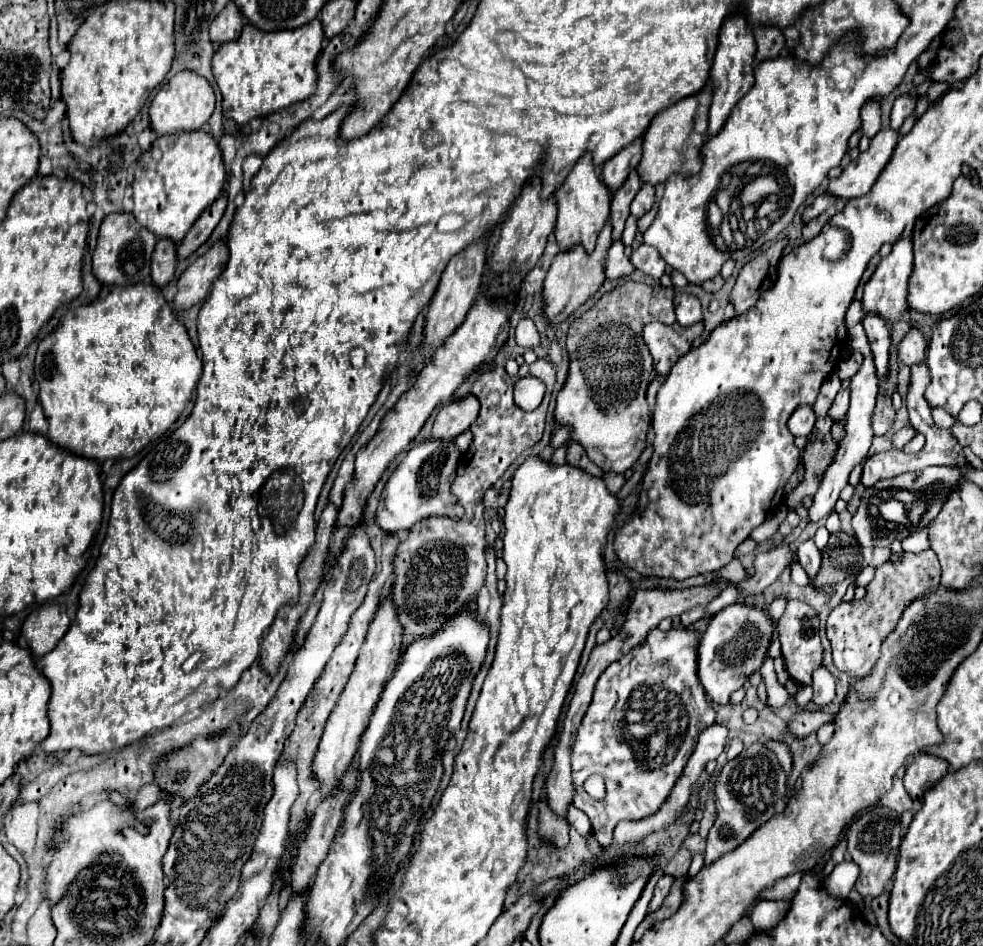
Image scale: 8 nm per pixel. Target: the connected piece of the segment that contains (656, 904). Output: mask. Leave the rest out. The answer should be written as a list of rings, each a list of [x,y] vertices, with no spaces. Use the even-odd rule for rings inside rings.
[[[664,874],[664,876],[658,880],[658,884],[656,884],[656,888],[654,888],[654,898],[652,898],[652,902],[650,902],[648,912],[654,912],[654,910],[658,910],[658,908],[660,908],[662,900],[664,900],[664,898],[668,896],[668,892],[670,892],[672,882],[674,882],[674,878],[672,878],[672,876],[668,876],[668,874]]]

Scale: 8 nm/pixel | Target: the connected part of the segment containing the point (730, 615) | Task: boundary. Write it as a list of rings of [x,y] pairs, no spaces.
[[[732,604],[720,610],[702,636],[698,648],[698,678],[716,704],[728,704],[730,694],[744,686],[744,682],[764,664],[778,624],[770,620],[768,612],[750,604]]]

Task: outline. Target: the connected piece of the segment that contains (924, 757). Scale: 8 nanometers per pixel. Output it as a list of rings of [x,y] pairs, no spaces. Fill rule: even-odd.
[[[918,754],[912,764],[906,766],[904,788],[916,806],[922,802],[922,794],[932,788],[942,776],[948,774],[948,764],[942,758],[930,754]]]

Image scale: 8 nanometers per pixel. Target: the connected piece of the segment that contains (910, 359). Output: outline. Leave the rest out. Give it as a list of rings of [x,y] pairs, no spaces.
[[[910,328],[910,332],[898,344],[898,360],[906,366],[922,362],[926,358],[926,346],[928,344],[926,344],[922,332],[918,332],[916,328]]]

